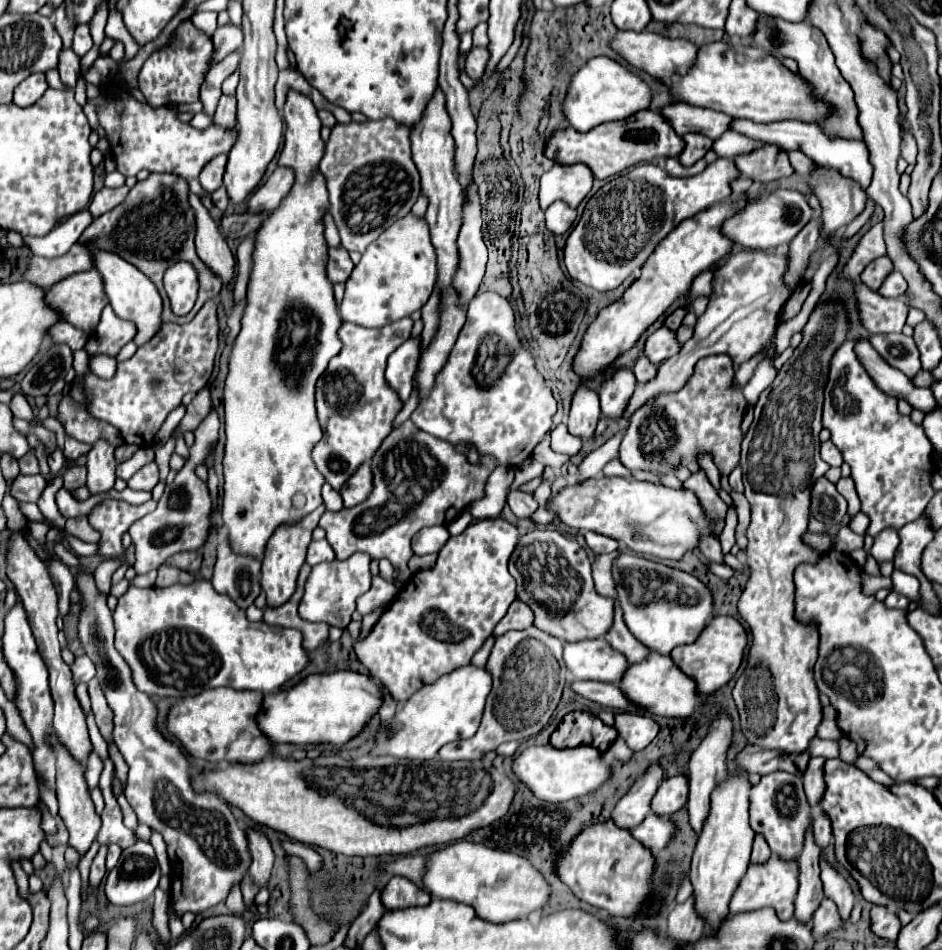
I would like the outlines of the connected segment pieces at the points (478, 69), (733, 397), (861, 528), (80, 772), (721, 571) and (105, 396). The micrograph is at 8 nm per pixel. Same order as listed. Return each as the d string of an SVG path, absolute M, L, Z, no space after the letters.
M472 47L466 59L466 75L474 81L480 81L484 77L488 59L490 59L490 53L486 47Z
M712 355L700 359L692 377L680 391L662 393L644 403L630 417L630 425L620 445L620 461L624 467L652 473L672 473L682 465L682 457L696 459L700 453L708 453L720 471L720 477L728 475L740 461L742 431L740 423L748 403L742 389L734 387L734 365L728 355Z
M860 511L860 513L856 513L856 517L850 521L850 529L852 529L854 533L858 533L858 535L864 535L868 523L870 523L868 515L864 515L864 513Z
M54 733L50 735L48 741L50 741L50 745L56 751L56 763L58 763L56 795L58 795L58 805L60 805L60 817L62 817L62 821L64 821L68 833L70 833L68 845L74 847L80 857L84 857L84 853L90 849L90 845L96 839L96 833L100 829L100 815L94 811L94 803L92 803L90 791L86 787L86 777L84 777L86 765L74 761L74 757L64 747L60 747L62 743L58 743L58 737Z
M706 563L708 571L716 577L722 577L722 579L730 579L734 575L734 571L728 567L728 565L718 565L718 563Z
M210 299L196 317L184 325L162 323L160 333L138 347L138 351L126 359L118 361L116 375L112 379L100 379L94 373L80 377L78 387L88 399L92 417L108 421L116 427L128 445L154 447L156 433L160 431L164 419L172 409L182 403L186 393L198 393L210 379L214 357L218 351L218 315L216 303Z

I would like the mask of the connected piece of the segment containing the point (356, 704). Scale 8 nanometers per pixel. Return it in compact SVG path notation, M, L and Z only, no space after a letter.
M354 671L306 675L294 687L268 693L258 711L258 729L272 743L334 743L342 745L362 731L366 721L380 709L380 683Z

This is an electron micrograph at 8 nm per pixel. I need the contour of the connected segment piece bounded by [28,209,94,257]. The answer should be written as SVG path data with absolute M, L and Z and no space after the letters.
M88 209L62 219L46 237L30 237L28 245L32 247L34 255L40 257L60 257L64 255L82 235L82 231L92 223L92 215Z

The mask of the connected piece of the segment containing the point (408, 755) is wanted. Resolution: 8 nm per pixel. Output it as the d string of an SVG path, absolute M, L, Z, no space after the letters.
M474 665L460 667L436 683L418 689L410 699L396 711L396 715L380 729L374 737L372 755L394 755L400 759L426 761L432 759L442 745L458 739L468 739L478 731L480 717L484 711L486 697L492 689L492 677L486 669Z

